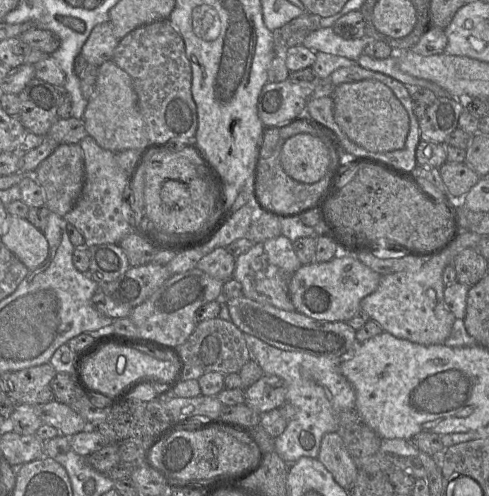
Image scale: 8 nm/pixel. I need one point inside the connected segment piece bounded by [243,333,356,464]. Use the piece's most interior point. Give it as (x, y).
(315, 386)

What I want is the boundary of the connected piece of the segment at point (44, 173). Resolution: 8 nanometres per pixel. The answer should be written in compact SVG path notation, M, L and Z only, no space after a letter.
M59 144L33 172L43 188L45 206L63 217L77 202L84 184L84 155L77 144Z

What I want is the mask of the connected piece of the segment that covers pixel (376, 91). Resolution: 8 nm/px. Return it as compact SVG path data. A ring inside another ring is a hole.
M375 79L343 83L334 89L331 98L334 102L335 122L352 142L378 153L404 147L410 130L409 116L387 85Z

